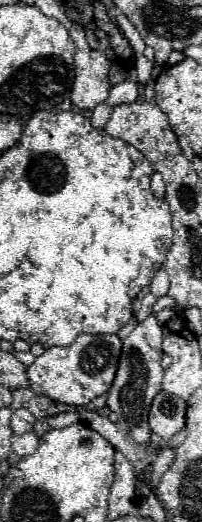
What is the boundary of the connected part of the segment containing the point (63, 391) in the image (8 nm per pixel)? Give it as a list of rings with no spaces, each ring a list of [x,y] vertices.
[[[80,335],[70,347],[44,349],[44,353],[26,369],[28,387],[38,395],[66,405],[72,405],[72,395],[104,395],[112,383],[118,357],[120,339],[116,335]]]

